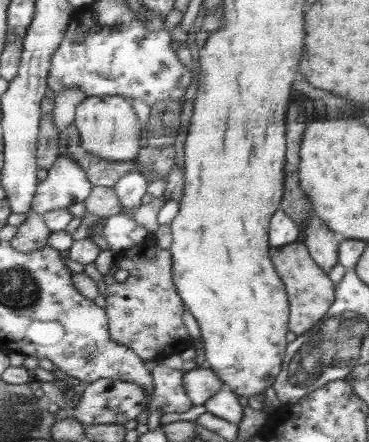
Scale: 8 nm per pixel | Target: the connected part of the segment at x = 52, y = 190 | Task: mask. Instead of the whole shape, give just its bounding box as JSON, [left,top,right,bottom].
[33,155,95,215]

